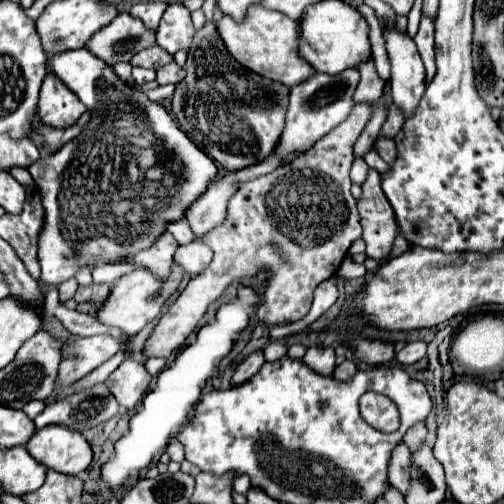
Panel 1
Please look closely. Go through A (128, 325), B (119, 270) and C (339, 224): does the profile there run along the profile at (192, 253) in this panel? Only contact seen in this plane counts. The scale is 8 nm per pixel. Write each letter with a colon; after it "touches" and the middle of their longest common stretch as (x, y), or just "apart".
A: touches (180, 266)
B: apart
C: touches (211, 258)

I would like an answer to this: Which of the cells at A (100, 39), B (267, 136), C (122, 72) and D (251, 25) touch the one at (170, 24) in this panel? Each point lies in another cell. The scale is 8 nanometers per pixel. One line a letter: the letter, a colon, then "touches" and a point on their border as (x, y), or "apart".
A: touches (156, 36)
B: touches (191, 39)
C: apart
D: apart

